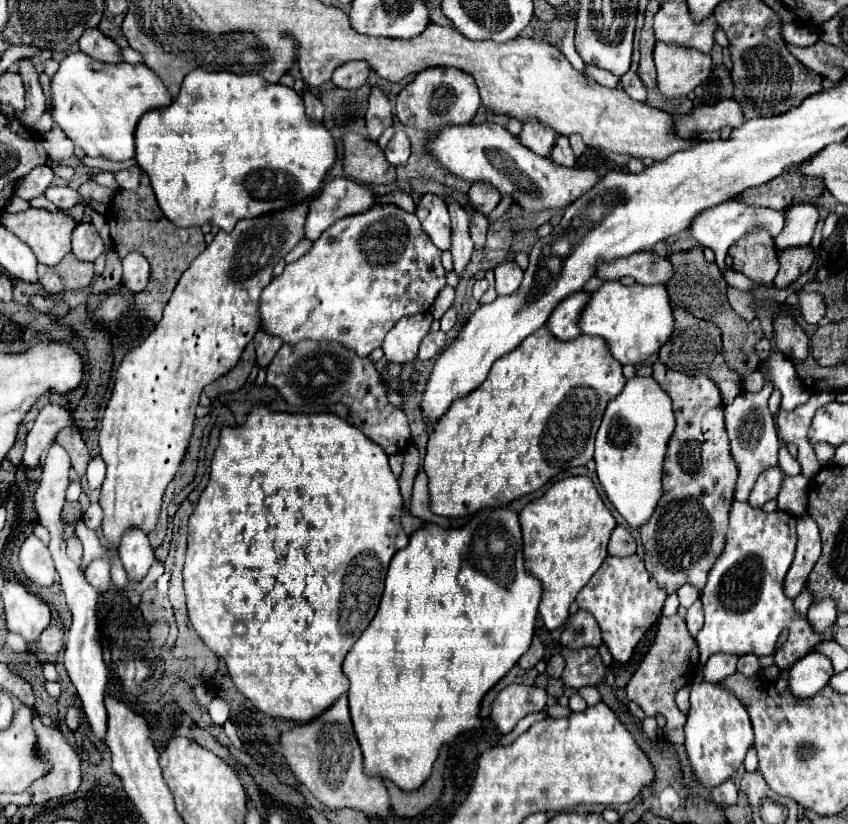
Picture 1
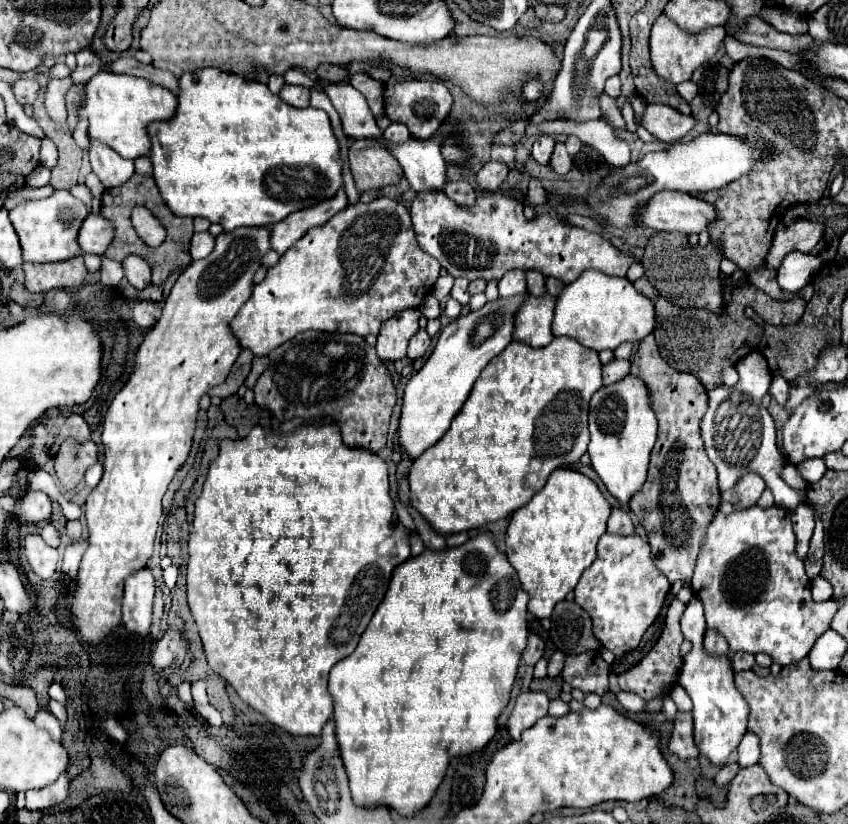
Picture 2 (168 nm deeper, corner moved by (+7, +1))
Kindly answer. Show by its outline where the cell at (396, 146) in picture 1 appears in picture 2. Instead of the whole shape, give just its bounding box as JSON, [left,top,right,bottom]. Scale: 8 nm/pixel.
[384,122,410,142]

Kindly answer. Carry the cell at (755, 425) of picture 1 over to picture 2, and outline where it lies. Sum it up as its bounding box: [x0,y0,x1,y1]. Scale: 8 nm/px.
[700,352,804,510]

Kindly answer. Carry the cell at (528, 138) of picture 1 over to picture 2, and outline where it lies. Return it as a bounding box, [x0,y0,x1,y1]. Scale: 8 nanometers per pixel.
[530,136,554,164]

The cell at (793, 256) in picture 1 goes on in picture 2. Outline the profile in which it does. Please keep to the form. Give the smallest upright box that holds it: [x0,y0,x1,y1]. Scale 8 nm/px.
[766,220,824,268]

